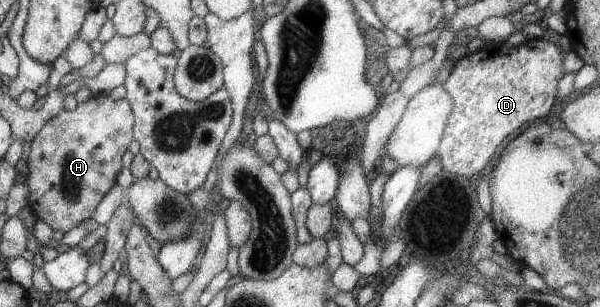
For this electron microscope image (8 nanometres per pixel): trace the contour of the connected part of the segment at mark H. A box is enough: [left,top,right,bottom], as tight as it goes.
[25,95,133,233]

